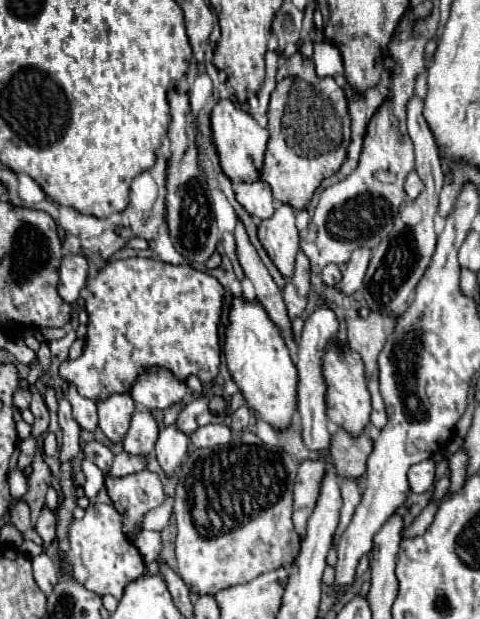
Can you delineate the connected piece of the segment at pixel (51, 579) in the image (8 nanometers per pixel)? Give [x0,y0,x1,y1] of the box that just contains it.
[32,552,58,594]

